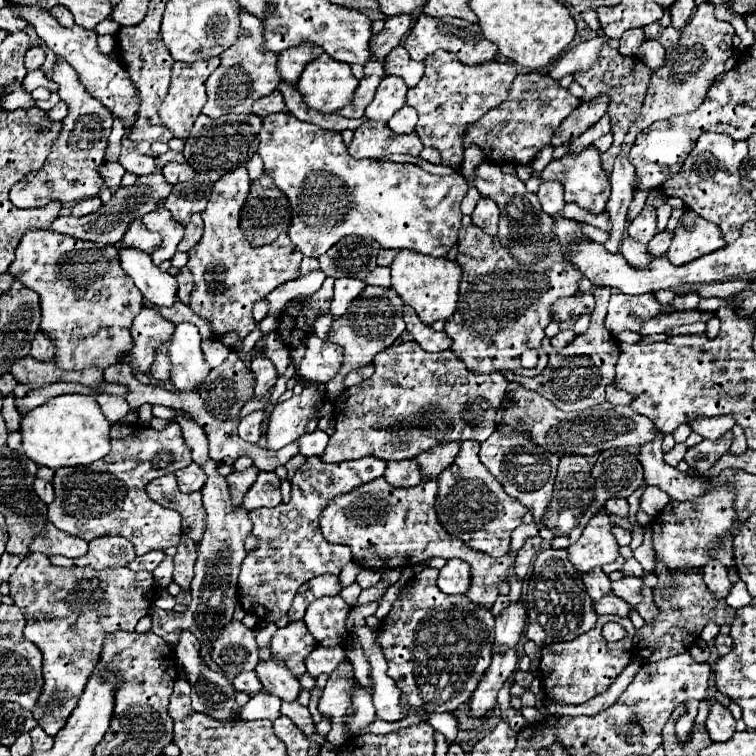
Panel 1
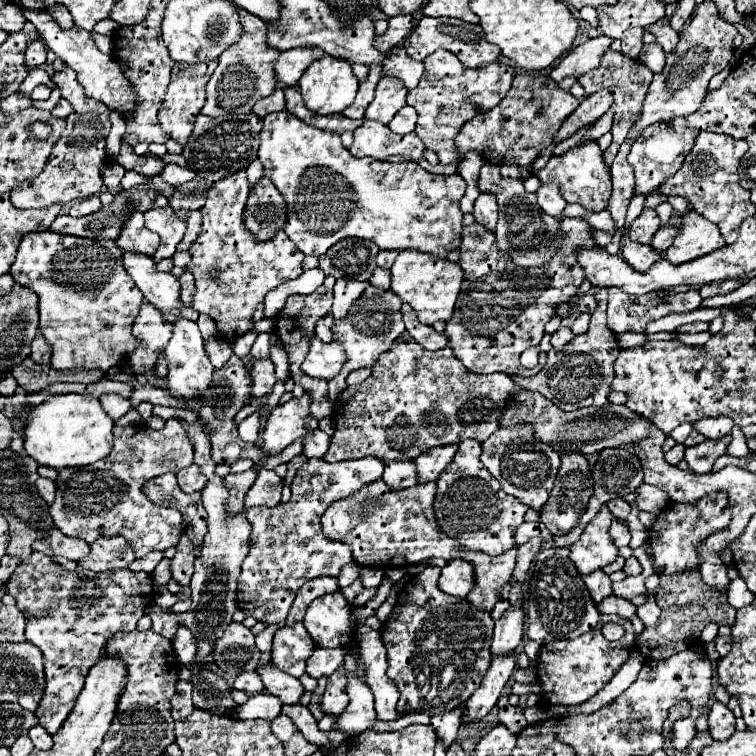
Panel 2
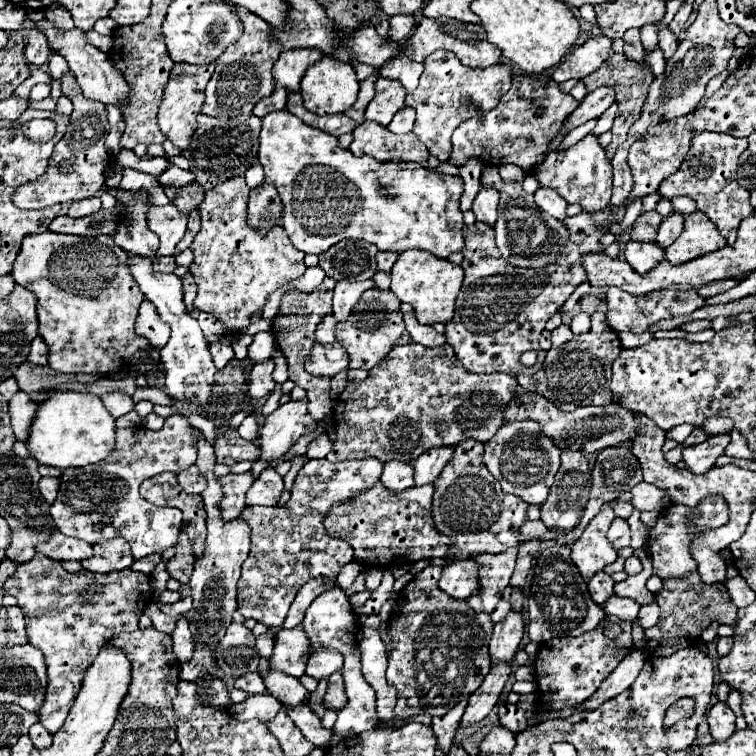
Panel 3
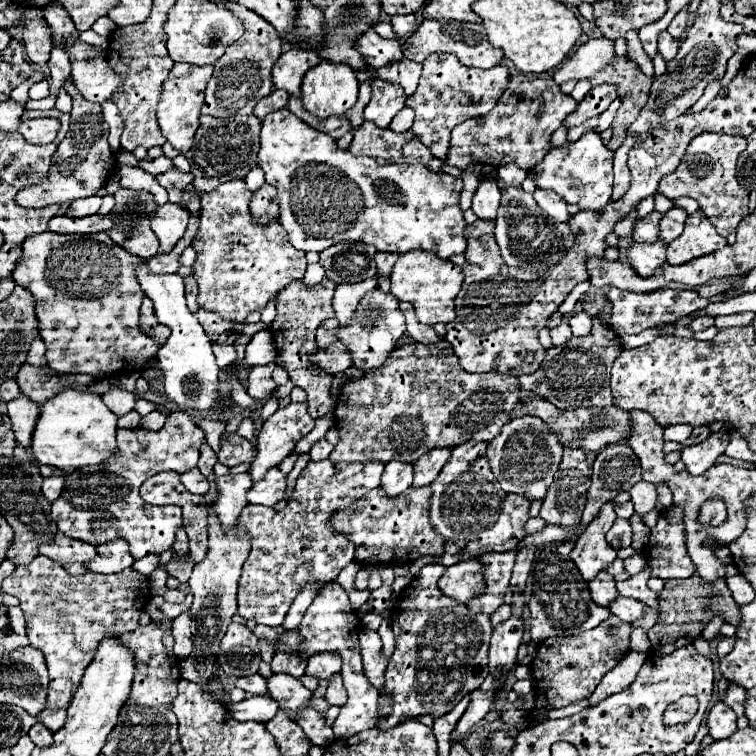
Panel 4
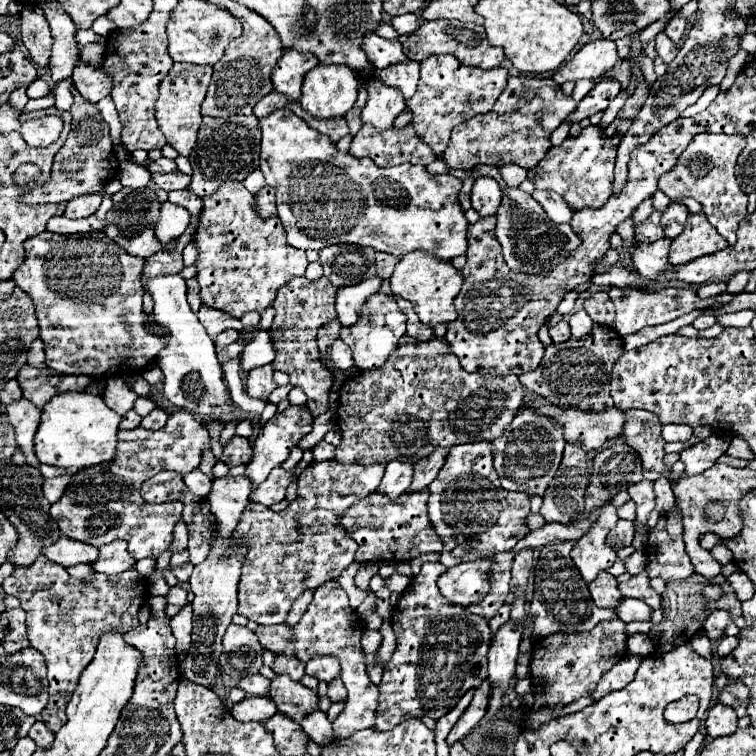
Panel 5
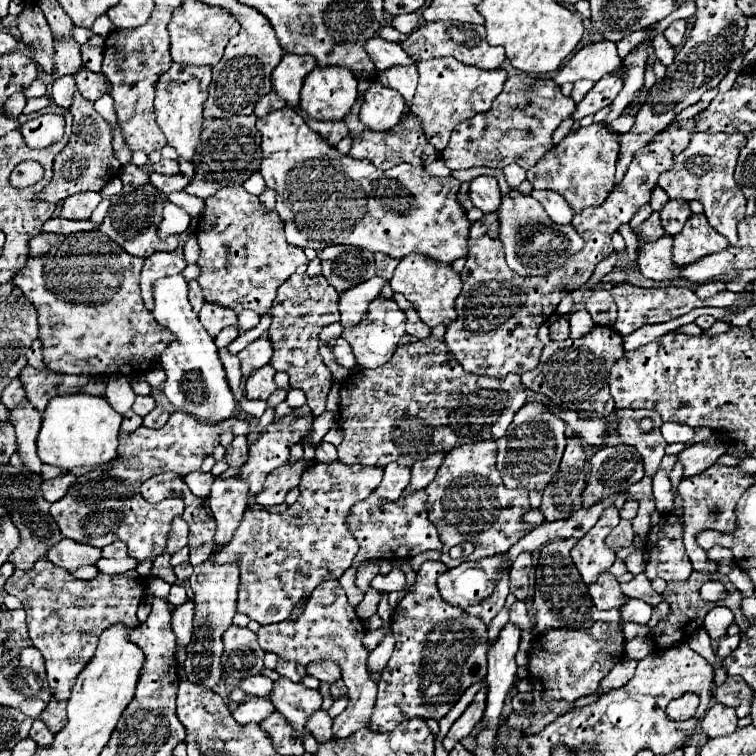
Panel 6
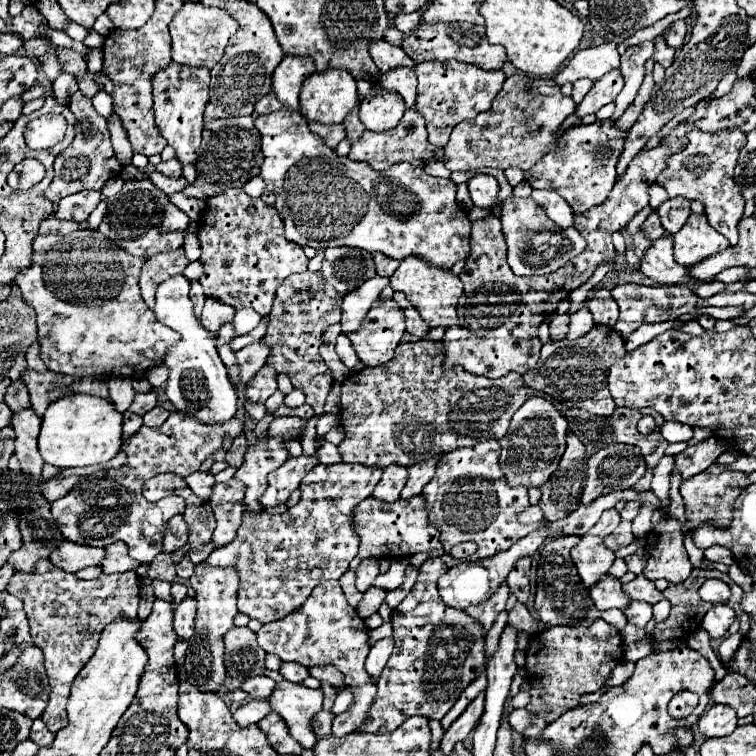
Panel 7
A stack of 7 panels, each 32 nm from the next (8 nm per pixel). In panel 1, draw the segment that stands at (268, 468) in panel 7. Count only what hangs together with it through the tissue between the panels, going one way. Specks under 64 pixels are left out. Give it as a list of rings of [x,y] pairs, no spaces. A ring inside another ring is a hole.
[[[304,386],[300,396],[292,396],[286,402],[278,402],[270,414],[266,440],[270,450],[280,450],[286,444],[298,440],[302,434],[316,430],[318,416],[316,408],[320,408],[320,394],[316,386]]]

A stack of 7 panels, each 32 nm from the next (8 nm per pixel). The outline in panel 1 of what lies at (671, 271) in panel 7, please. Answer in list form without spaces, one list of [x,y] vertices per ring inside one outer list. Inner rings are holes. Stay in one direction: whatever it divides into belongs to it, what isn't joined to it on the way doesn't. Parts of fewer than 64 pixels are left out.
[[[626,238],[622,242],[620,254],[628,260],[628,264],[632,264],[636,268],[644,268],[644,266],[648,266],[654,260],[654,256],[648,254],[646,246],[640,244],[640,242],[636,242],[636,240],[632,240],[632,238]]]

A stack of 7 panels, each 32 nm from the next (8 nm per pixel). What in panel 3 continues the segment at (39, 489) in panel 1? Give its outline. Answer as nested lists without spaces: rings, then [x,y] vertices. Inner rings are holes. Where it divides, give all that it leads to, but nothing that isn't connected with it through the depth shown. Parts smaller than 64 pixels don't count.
[[[42,478],[38,488],[40,488],[40,494],[44,496],[44,500],[52,504],[58,496],[58,478]]]

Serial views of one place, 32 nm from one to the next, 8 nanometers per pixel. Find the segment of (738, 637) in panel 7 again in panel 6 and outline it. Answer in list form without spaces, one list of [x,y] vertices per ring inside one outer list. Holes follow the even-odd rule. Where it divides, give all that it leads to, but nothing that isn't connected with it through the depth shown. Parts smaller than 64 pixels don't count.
[[[736,634],[736,636],[724,636],[722,642],[720,642],[720,646],[718,646],[718,650],[716,650],[716,654],[718,654],[720,658],[730,656],[730,654],[736,650],[738,642],[740,642],[740,634]]]

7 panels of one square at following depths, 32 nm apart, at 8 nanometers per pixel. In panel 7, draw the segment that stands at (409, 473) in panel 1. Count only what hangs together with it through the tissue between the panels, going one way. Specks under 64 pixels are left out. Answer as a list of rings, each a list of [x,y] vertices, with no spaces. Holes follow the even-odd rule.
[[[390,464],[384,468],[384,476],[382,476],[380,484],[374,488],[372,496],[378,500],[384,500],[384,502],[394,502],[400,498],[400,492],[402,492],[406,480],[408,480],[408,470],[402,466]]]

